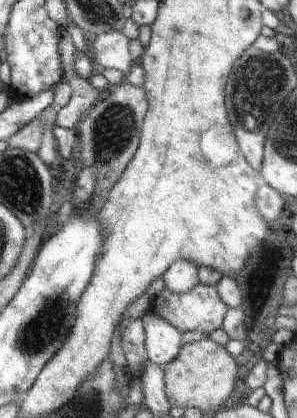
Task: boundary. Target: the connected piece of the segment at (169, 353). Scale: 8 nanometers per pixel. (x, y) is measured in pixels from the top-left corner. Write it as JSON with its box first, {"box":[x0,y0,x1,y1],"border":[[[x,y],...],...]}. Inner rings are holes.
{"box":[143,311,183,366],"border":[[[150,311],[143,315],[145,350],[148,359],[165,366],[179,354],[183,346],[183,333],[158,314]]]}

